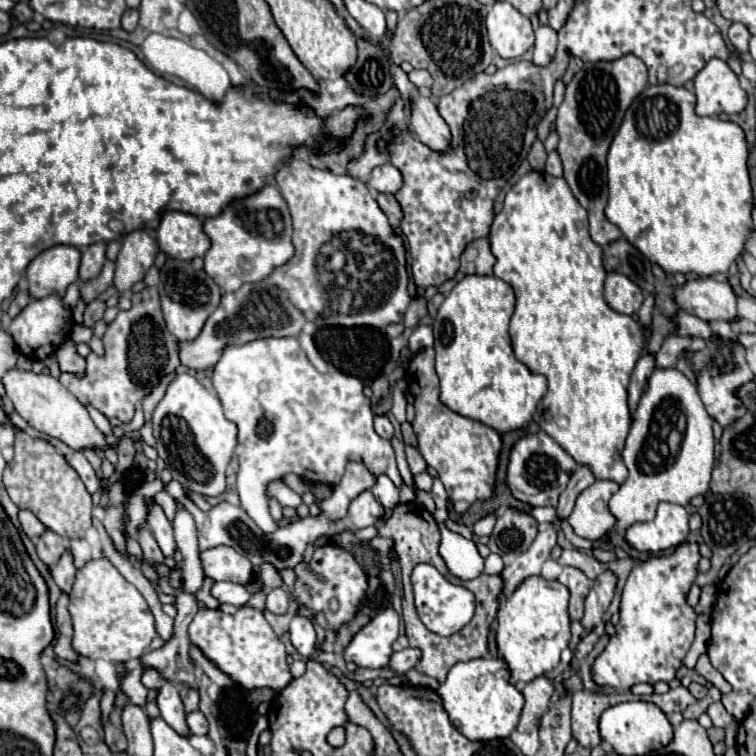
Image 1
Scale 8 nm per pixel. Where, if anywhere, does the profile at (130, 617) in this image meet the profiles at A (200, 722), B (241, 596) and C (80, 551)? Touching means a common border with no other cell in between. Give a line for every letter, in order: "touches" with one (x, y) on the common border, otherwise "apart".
A: apart
B: apart
C: touches (84, 564)

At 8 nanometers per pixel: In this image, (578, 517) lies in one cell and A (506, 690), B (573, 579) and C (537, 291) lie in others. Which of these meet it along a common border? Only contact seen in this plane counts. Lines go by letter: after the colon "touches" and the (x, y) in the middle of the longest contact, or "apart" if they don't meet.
A: apart
B: apart
C: touches (609, 480)

